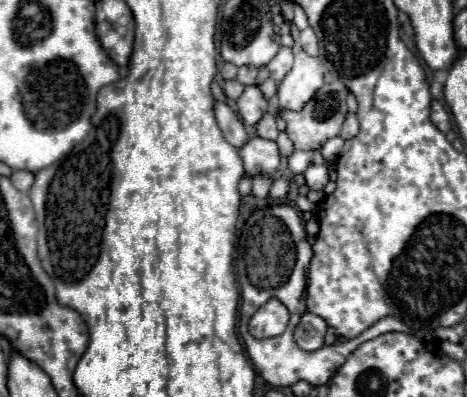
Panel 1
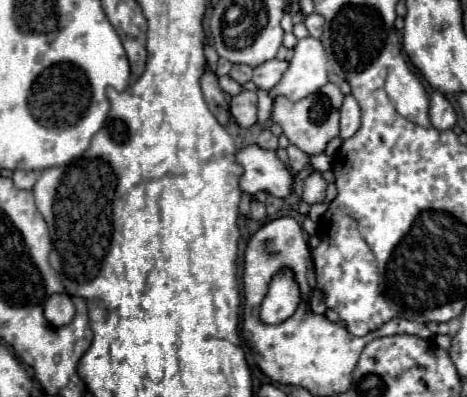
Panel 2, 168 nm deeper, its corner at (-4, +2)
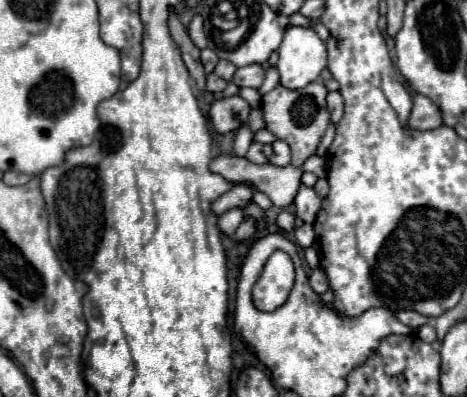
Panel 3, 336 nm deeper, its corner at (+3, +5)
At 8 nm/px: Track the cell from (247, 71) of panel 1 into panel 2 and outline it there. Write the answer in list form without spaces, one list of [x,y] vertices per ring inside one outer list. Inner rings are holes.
[[[233,64],[231,72],[229,72],[229,76],[231,76],[235,82],[239,82],[239,84],[249,82],[249,80],[251,80],[251,74],[253,74],[253,68],[243,66],[243,64]]]

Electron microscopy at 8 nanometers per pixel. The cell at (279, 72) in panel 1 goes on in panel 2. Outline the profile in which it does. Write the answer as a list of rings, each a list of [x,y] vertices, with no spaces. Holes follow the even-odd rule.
[[[275,58],[275,60],[269,60],[269,62],[261,64],[261,66],[257,66],[253,70],[253,78],[251,80],[255,82],[257,88],[271,90],[281,80],[281,76],[283,76],[285,70],[287,70],[287,62]]]

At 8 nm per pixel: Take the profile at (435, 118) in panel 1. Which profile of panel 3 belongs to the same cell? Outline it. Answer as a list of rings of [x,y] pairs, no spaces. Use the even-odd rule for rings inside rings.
[[[414,95],[414,107],[412,107],[412,115],[410,115],[410,127],[412,129],[436,129],[442,127],[442,115],[440,109],[436,107],[436,103],[432,103],[432,99],[428,99],[426,95]]]

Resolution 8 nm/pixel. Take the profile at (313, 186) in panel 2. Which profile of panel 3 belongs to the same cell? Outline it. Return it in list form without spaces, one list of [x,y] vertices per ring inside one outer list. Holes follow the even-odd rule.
[[[300,185],[298,195],[296,195],[296,199],[294,199],[296,217],[300,217],[300,219],[306,221],[306,223],[314,223],[316,213],[318,213],[318,209],[320,209],[320,203],[322,203],[322,199],[316,195],[314,187]]]

